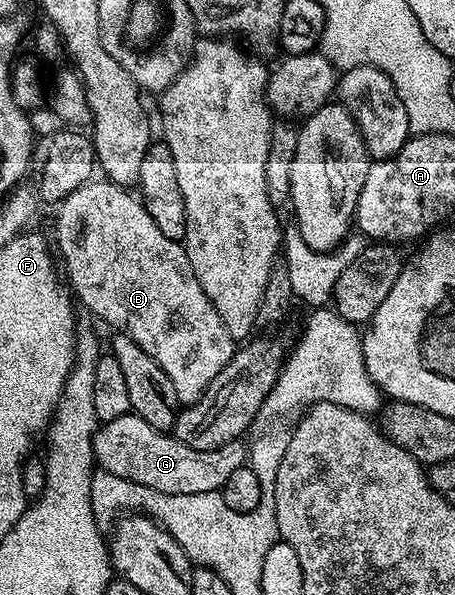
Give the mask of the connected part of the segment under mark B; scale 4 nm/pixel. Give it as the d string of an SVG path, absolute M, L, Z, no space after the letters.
M108 180L97 181L75 188L75 192L56 207L55 244L61 248L59 256L65 260L64 271L66 268L69 272L68 285L76 299L95 317L110 322L114 331L131 336L131 340L167 372L182 407L193 406L203 392L207 392L211 380L232 360L235 339L227 332L223 320L219 320L219 312L215 312L211 300L207 300L207 292L203 292L199 280L195 280L195 268L191 268L191 260L187 260L184 245L163 236L136 193Z

